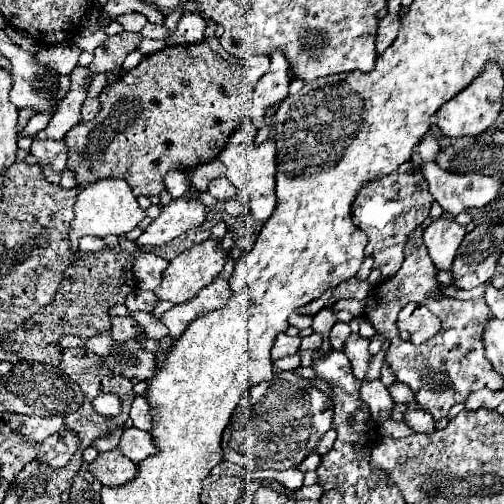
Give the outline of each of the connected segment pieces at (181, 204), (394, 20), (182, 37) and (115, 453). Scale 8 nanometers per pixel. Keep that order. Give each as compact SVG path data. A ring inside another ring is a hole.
M178 198L162 208L160 216L138 236L136 244L142 248L164 246L176 236L200 226L204 222L204 204L198 200Z
M390 12L386 18L380 20L378 34L376 34L376 52L382 54L394 40L400 28L400 16L396 12Z
M182 14L178 26L170 30L168 44L196 44L204 40L206 20L200 14Z
M112 450L98 454L98 458L88 466L88 470L104 486L122 486L134 478L138 466L128 460L120 450Z

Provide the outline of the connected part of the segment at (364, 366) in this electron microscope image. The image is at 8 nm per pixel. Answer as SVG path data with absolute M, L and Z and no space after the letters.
M350 334L344 348L346 348L344 354L348 356L348 360L352 364L354 376L358 380L364 380L366 370L368 370L368 360L372 358L368 352L368 338L362 338L360 334Z

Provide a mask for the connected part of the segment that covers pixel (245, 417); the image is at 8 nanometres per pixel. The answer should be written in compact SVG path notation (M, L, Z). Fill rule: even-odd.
M276 372L272 380L254 386L236 406L222 436L224 460L248 470L288 470L314 450L330 426L330 398L292 372Z

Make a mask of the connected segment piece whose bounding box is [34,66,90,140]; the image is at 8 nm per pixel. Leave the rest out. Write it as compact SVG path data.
M76 66L70 74L72 86L70 92L64 96L60 106L56 106L48 126L34 134L34 140L62 140L66 132L80 122L80 108L86 100L86 88L90 86L88 68Z

